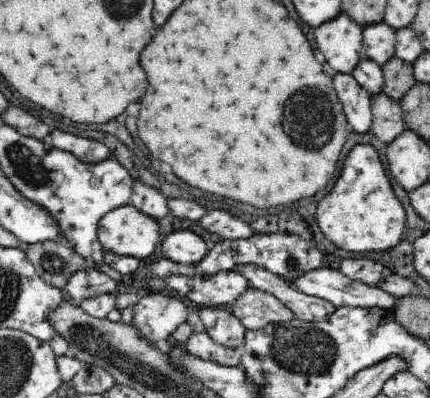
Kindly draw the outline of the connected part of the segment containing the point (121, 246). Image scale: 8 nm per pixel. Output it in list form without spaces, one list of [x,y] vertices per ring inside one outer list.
[[[129,204],[108,212],[98,224],[98,240],[115,254],[145,259],[161,243],[158,219]]]

